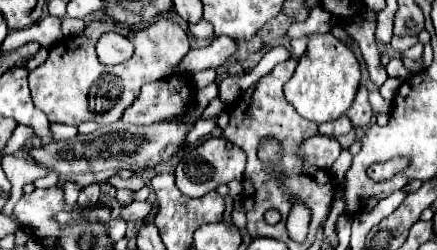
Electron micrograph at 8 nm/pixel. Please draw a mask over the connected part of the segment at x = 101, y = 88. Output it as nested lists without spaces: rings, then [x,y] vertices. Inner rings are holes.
[[[161,18],[141,30],[129,30],[113,22],[89,22],[83,34],[63,38],[49,50],[47,62],[29,72],[31,98],[35,108],[45,112],[49,122],[67,126],[79,126],[87,120],[111,124],[121,118],[127,106],[131,106],[133,98],[139,94],[139,88],[143,84],[169,76],[173,66],[177,66],[187,52],[187,30],[169,18]],[[109,30],[121,32],[135,46],[133,56],[117,66],[103,66],[95,54],[97,40],[103,36],[103,32]]]

